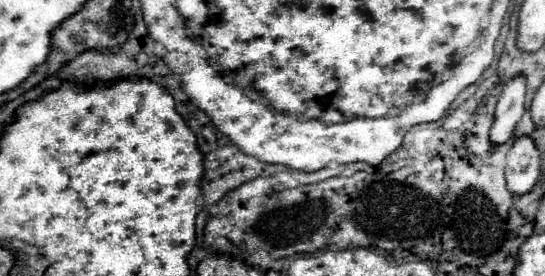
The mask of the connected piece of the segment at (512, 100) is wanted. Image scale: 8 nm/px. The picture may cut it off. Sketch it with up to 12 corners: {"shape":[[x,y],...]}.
{"shape":[[512,77],[498,99],[490,139],[506,143],[524,113],[526,77]]}

